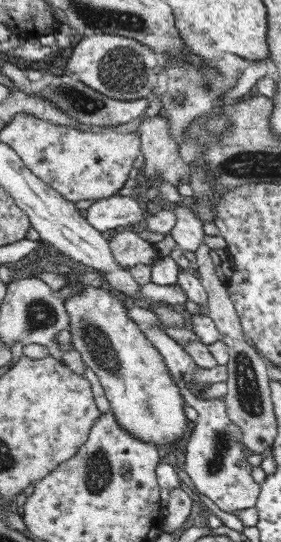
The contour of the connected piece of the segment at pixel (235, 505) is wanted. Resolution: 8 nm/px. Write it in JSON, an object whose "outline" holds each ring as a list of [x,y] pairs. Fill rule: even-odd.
{"outline":[[[184,375],[182,376],[178,388],[180,394],[188,405],[196,409],[198,413],[197,420],[192,423],[190,435],[186,443],[185,461],[182,468],[188,475],[188,479],[194,483],[194,489],[216,503],[218,508],[223,512],[235,514],[235,512],[246,510],[256,506],[258,496],[261,490],[261,485],[252,478],[253,465],[248,462],[249,451],[241,442],[242,428],[235,425],[228,415],[225,403],[219,398],[211,400],[200,400],[194,396],[194,392],[188,390],[184,385]]]}

